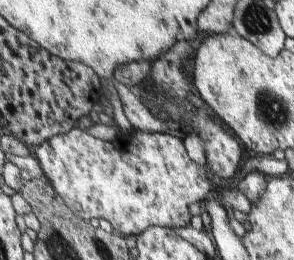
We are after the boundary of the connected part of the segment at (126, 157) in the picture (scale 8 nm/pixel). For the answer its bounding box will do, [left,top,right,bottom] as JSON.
[32,127,212,237]

